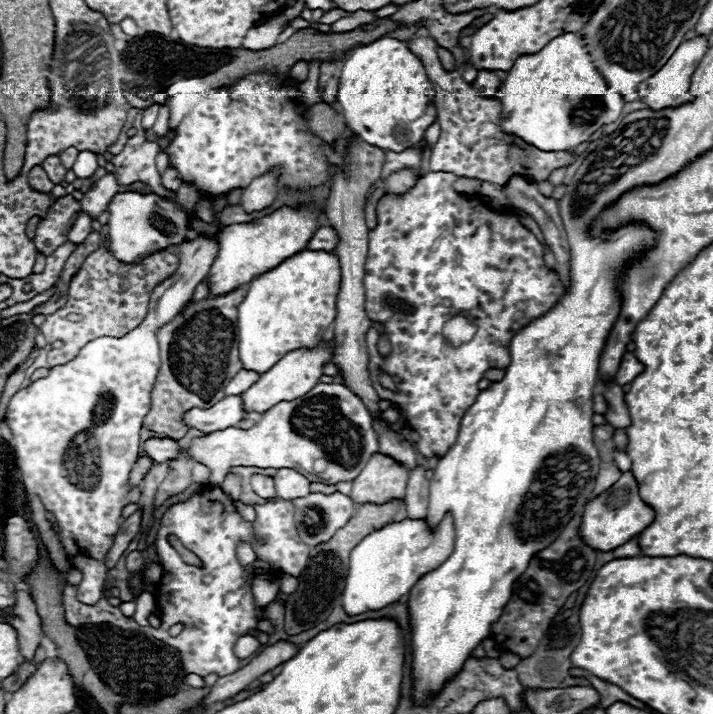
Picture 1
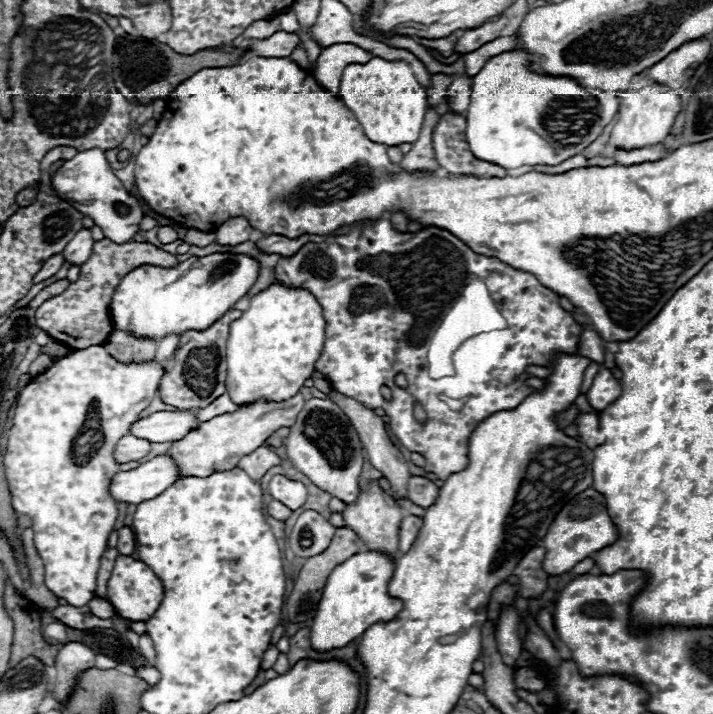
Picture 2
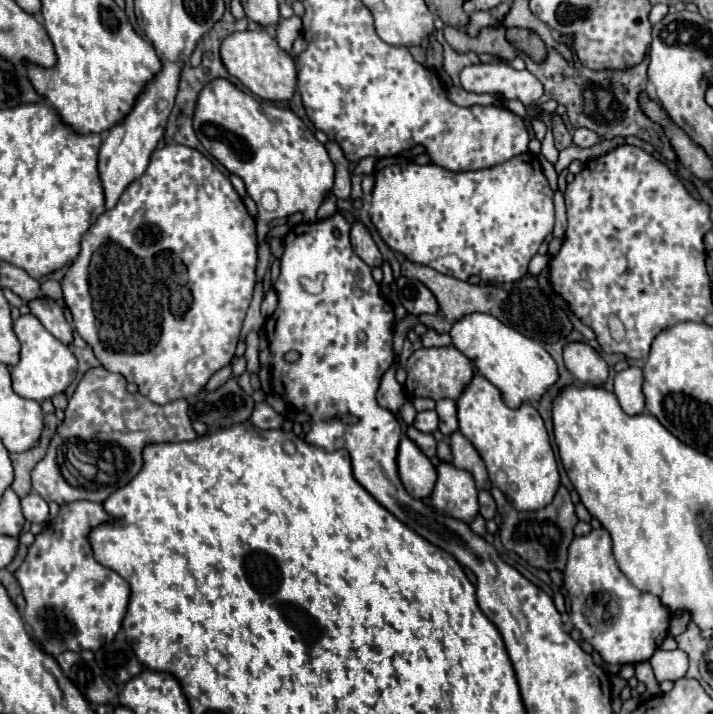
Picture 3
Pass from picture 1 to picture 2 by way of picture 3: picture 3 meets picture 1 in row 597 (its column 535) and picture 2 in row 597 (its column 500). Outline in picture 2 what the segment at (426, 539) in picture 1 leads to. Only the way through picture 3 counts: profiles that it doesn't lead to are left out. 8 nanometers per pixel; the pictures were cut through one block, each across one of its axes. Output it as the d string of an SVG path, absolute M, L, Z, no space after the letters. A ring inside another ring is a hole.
M364 550L338 564L324 586L324 594L310 630L310 644L320 652L340 648L362 636L364 630L368 630L374 622L386 622L394 618L404 604L388 594L388 582L392 574L394 560L382 552Z

